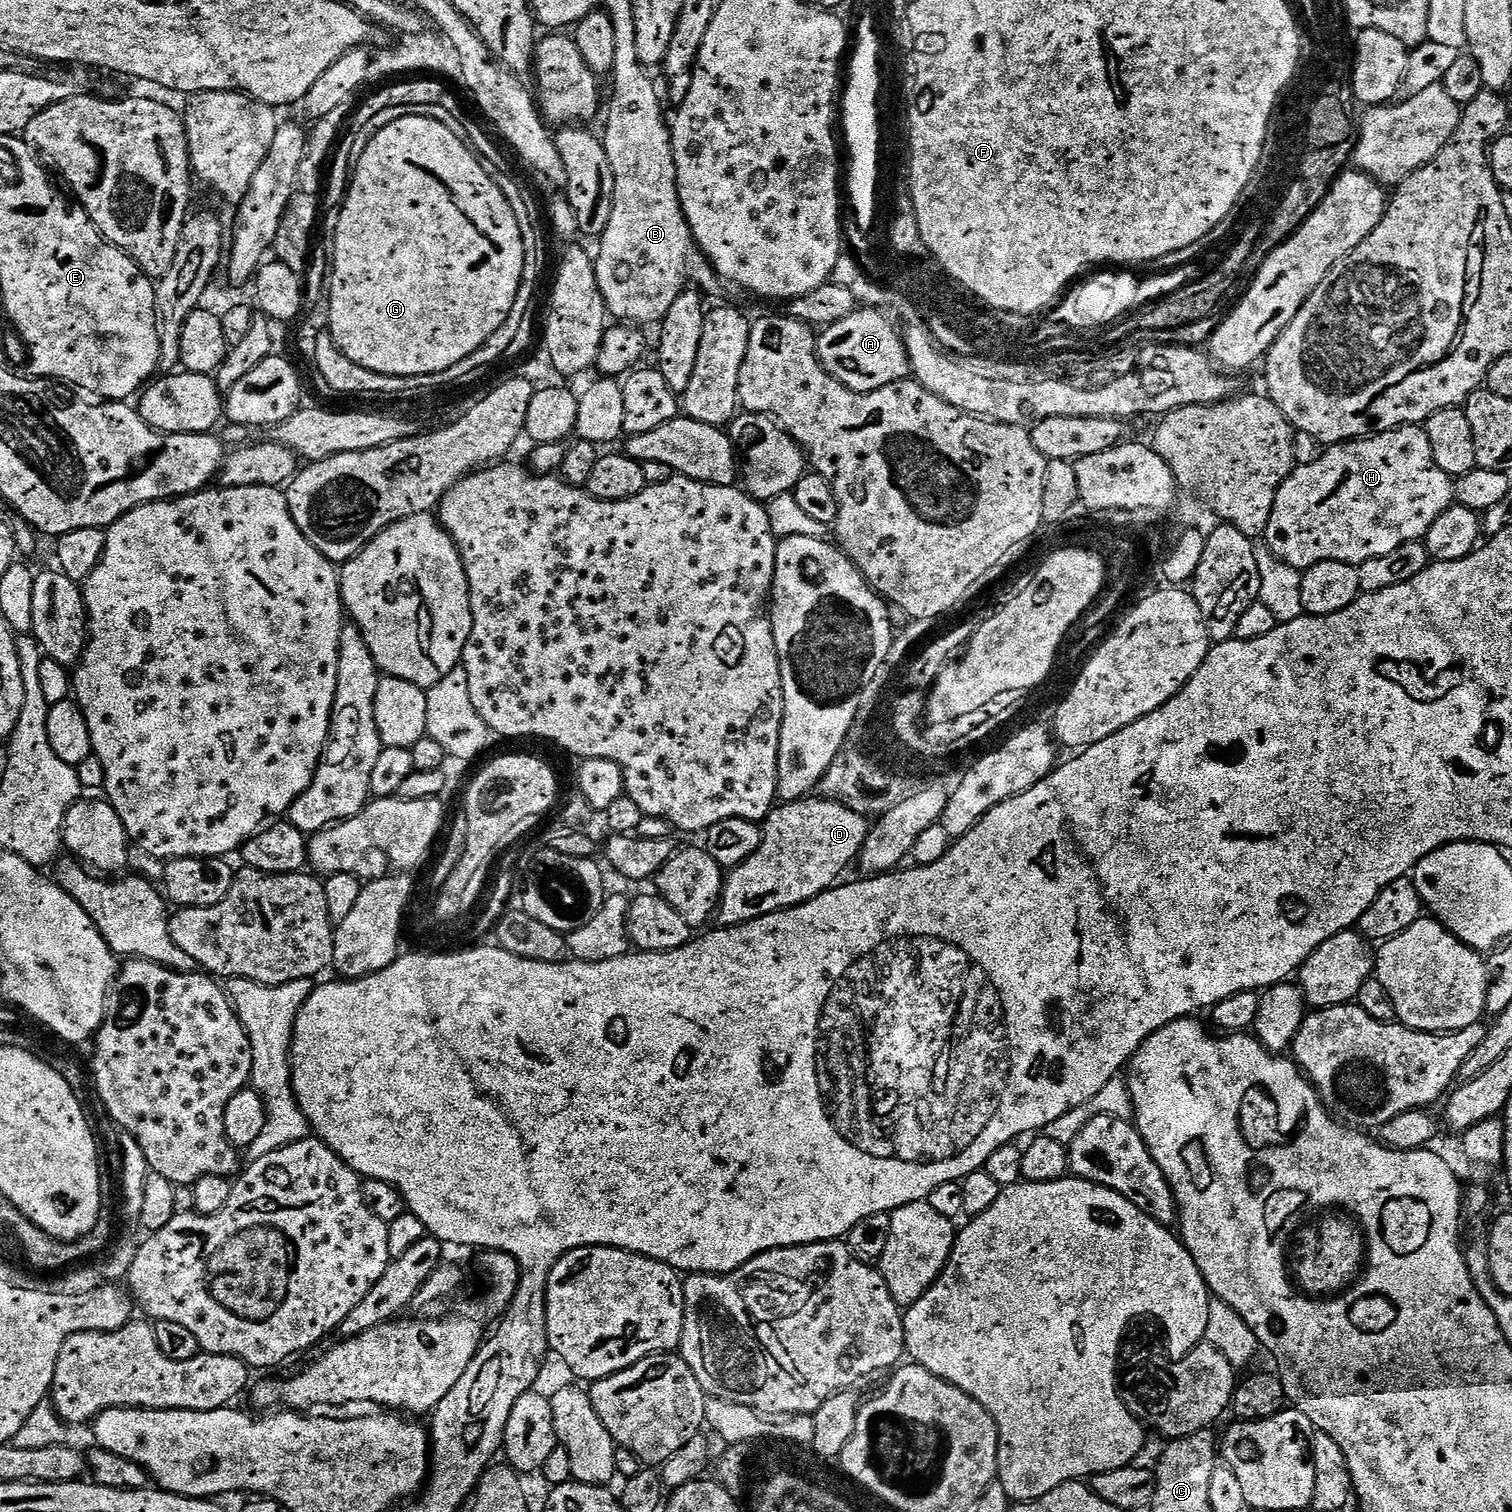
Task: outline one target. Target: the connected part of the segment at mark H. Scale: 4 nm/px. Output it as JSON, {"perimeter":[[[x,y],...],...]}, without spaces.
{"perimeter":[[[1405,424],[1399,428],[1393,428],[1391,432],[1381,432],[1367,438],[1349,440],[1343,444],[1333,444],[1325,452],[1328,453],[1325,456],[1318,457],[1313,464],[1304,464],[1301,468],[1300,465],[1293,467],[1292,473],[1280,483],[1280,489],[1276,491],[1276,497],[1272,503],[1272,512],[1268,515],[1264,525],[1263,539],[1266,541],[1267,548],[1279,560],[1290,565],[1291,568],[1307,570],[1313,568],[1316,564],[1330,562],[1331,560],[1358,566],[1370,558],[1378,558],[1382,554],[1390,554],[1390,550],[1398,550],[1398,546],[1402,546],[1411,540],[1423,541],[1427,537],[1434,521],[1446,509],[1451,508],[1454,503],[1453,477],[1444,473],[1442,466],[1438,466],[1438,462],[1434,460],[1434,450],[1430,446],[1427,427],[1419,424]]]}

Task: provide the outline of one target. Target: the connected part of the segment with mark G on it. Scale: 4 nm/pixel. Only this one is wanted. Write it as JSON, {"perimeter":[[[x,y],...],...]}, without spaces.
{"perimeter":[[[402,117],[386,125],[366,146],[361,160],[354,165],[354,172],[344,209],[336,220],[336,241],[332,244],[332,289],[328,292],[327,327],[334,342],[346,358],[366,366],[366,370],[387,376],[425,376],[438,370],[450,370],[454,362],[462,362],[462,358],[474,354],[474,350],[478,350],[478,346],[482,346],[486,338],[502,326],[506,314],[510,314],[510,306],[514,306],[524,265],[522,230],[518,230],[514,210],[506,194],[482,170],[475,153],[468,150],[442,122],[430,117]]]}

